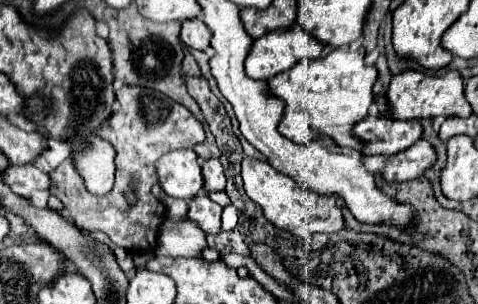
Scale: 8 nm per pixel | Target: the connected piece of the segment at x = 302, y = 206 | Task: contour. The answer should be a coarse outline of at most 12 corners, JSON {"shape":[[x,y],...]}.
{"shape":[[243,158],[245,194],[297,238],[345,228],[317,198],[269,162]]}

